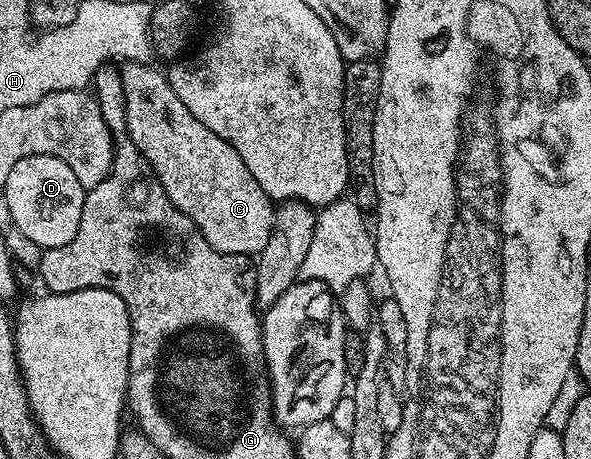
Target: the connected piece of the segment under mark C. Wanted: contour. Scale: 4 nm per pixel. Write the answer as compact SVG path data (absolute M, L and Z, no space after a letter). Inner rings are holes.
M125 61L120 66L121 82L123 83L123 99L125 100L125 131L127 136L135 143L135 147L143 155L146 166L152 169L153 176L157 178L163 191L171 199L171 203L211 243L211 247L220 253L230 255L243 255L252 258L267 247L267 239L273 234L274 202L255 183L255 175L247 171L247 163L239 159L239 151L227 143L227 139L219 139L215 131L203 127L191 111L179 100L179 95L171 87L168 76L152 64L140 65L137 61Z

